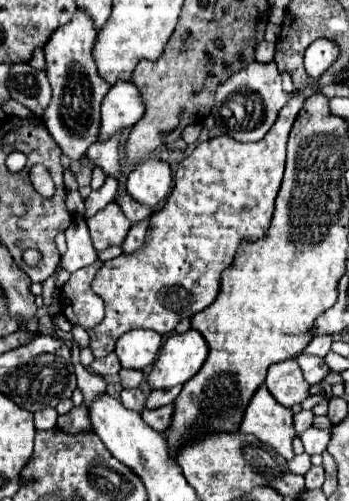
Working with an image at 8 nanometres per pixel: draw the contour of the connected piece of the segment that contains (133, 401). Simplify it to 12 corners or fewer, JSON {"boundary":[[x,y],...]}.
{"boundary":[[124,389],[122,405],[140,413],[146,397],[140,389]]}

